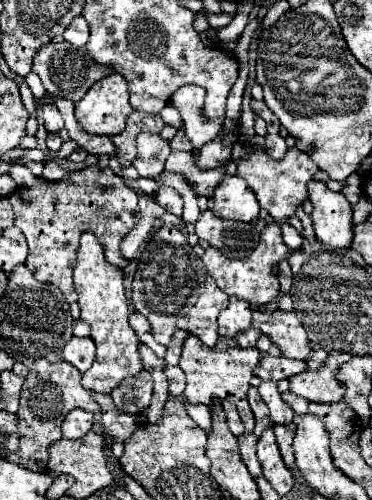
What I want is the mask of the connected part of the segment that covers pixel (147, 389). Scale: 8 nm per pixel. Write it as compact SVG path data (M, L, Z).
M142 370L140 374L122 380L122 384L118 388L114 388L114 392L110 396L120 412L130 414L130 416L138 416L150 404L152 378L146 370Z

